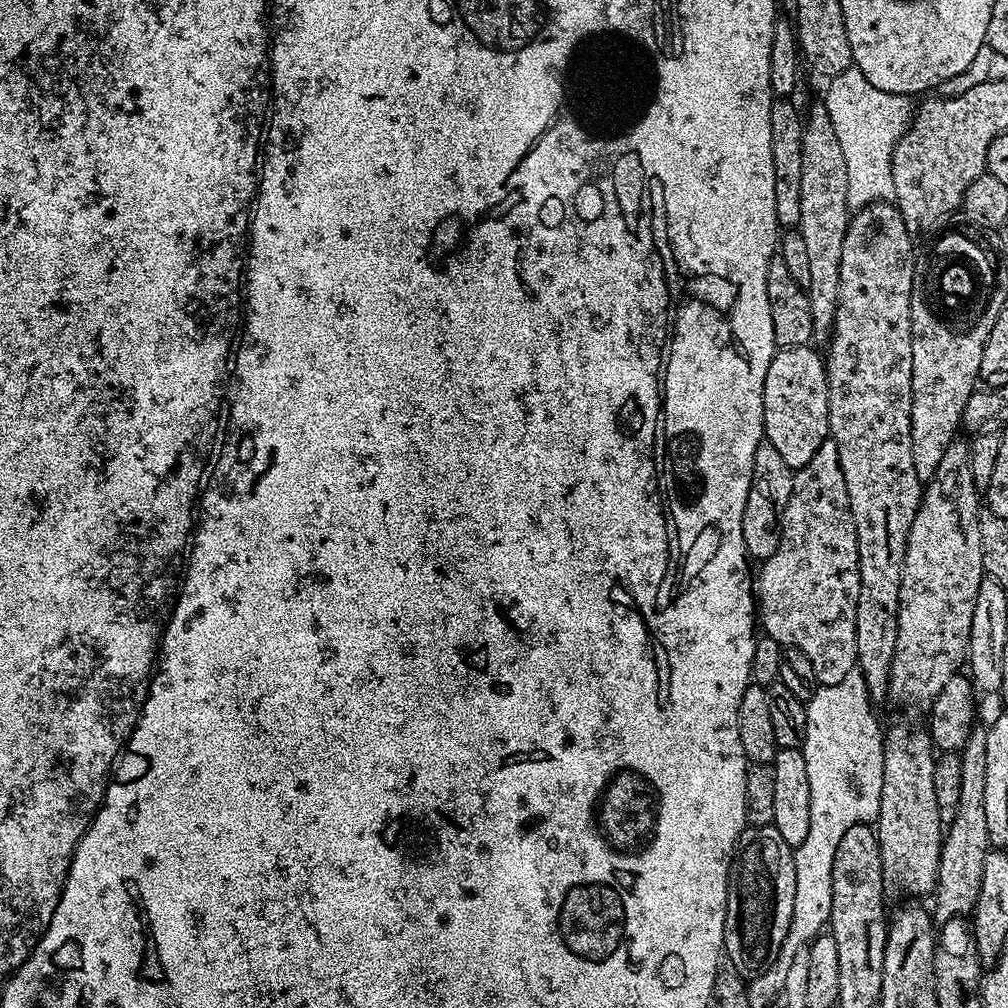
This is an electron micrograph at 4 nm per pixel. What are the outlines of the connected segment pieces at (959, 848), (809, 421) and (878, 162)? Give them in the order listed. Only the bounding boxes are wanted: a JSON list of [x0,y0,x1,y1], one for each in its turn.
[[936,727,990,921],[764,347,829,470],[822,66,914,210]]

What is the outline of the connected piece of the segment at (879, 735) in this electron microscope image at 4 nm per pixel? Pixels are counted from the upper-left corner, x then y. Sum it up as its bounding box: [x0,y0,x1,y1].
[778,670,884,968]

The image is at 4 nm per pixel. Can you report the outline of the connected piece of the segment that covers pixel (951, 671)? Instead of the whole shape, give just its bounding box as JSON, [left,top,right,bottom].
[888,439,986,709]

